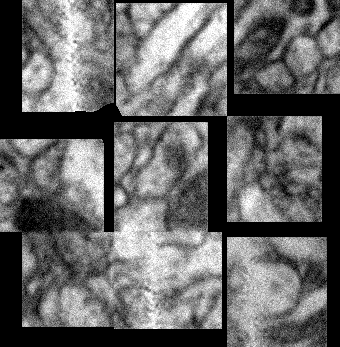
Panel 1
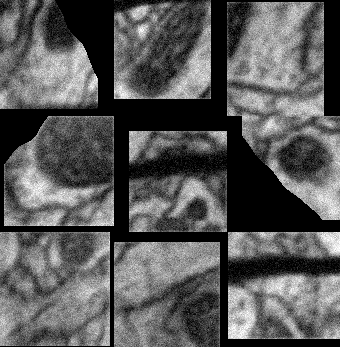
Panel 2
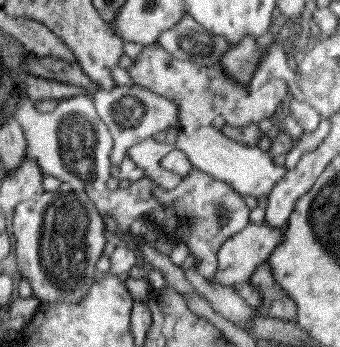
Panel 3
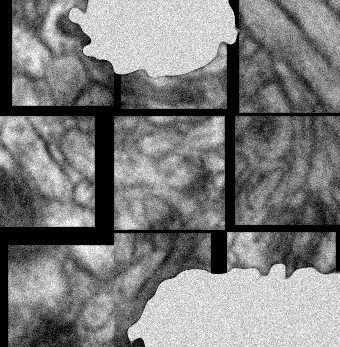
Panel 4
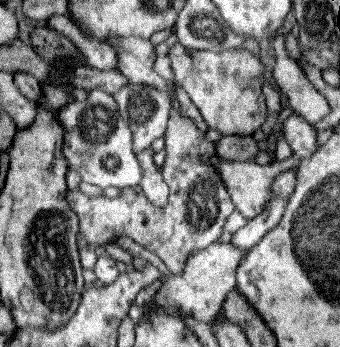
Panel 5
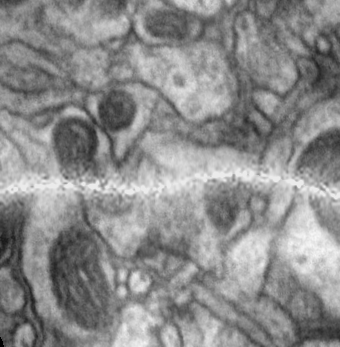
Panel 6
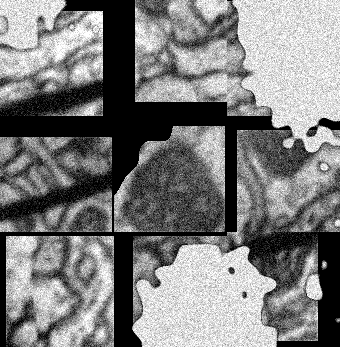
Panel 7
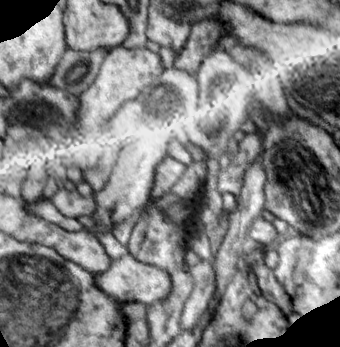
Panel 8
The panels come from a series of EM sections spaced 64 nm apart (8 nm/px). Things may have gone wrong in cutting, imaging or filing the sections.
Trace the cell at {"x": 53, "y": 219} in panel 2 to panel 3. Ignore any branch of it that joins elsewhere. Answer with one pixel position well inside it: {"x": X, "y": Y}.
{"x": 309, "y": 118}

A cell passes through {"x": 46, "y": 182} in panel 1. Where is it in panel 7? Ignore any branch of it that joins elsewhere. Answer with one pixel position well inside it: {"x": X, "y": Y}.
{"x": 48, "y": 259}

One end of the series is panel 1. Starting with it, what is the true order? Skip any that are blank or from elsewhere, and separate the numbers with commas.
1, 4, 7, 8, 3, 6, 5, 2

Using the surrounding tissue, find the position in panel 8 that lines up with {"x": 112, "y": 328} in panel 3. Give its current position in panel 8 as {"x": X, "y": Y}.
{"x": 302, "y": 286}

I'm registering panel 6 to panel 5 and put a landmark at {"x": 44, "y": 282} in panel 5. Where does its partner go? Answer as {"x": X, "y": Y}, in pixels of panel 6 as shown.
{"x": 81, "y": 307}

